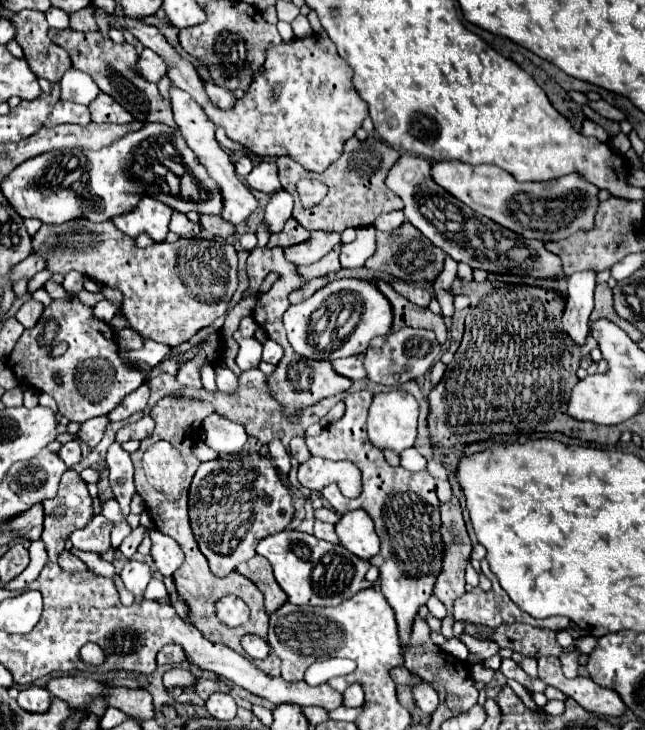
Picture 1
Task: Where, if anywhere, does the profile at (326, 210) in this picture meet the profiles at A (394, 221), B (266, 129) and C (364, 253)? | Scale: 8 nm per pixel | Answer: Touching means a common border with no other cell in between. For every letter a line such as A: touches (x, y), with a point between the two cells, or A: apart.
A: touches (386, 213)
B: touches (310, 169)
C: touches (364, 225)

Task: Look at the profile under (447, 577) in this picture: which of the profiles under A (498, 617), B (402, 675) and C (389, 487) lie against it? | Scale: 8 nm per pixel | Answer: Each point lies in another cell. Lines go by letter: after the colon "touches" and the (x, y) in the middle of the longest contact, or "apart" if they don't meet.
A: touches (452, 606)
B: apart
C: touches (443, 550)

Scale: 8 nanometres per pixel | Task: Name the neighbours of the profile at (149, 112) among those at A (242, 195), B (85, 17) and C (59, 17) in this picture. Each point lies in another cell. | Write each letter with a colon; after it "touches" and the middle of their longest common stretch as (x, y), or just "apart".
A: touches (172, 115)
B: touches (83, 31)
C: touches (58, 29)

